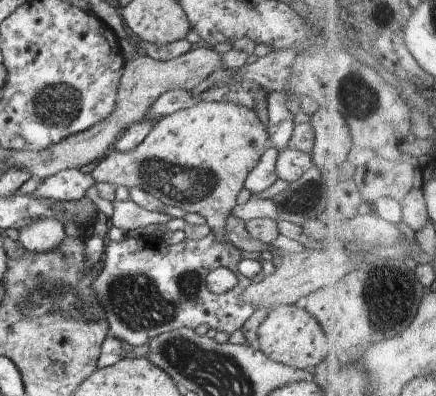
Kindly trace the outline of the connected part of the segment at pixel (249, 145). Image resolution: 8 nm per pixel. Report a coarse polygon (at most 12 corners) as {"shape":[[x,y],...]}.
{"shape":[[200,101],[112,148],[96,183],[139,187],[220,236],[268,146],[254,109]]}

